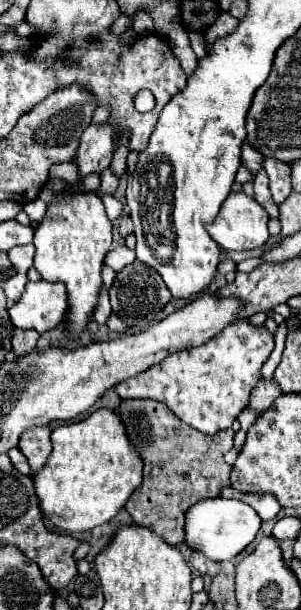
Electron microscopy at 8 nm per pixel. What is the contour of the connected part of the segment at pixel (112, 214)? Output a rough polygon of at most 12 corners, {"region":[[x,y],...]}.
{"region":[[104,195],[106,215],[112,223],[122,215],[122,205],[116,197]]}

